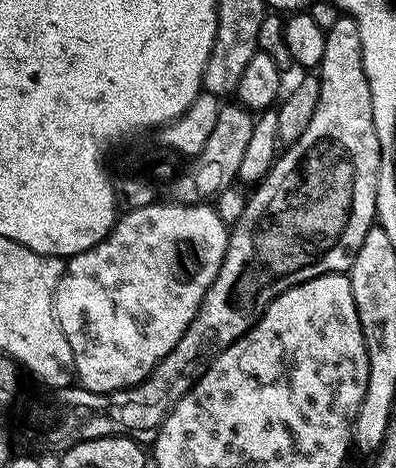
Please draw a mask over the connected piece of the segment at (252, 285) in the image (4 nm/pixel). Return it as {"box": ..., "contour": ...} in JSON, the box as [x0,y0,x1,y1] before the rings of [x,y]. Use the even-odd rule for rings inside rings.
{"box":[32,16,380,452],"contour":[[[342,16],[338,20],[338,24],[334,24],[334,28],[330,28],[326,32],[326,52],[322,52],[322,60],[318,67],[318,77],[320,79],[320,95],[318,96],[318,104],[314,110],[314,116],[310,119],[309,127],[306,128],[302,136],[298,140],[289,145],[283,153],[277,157],[276,163],[272,166],[272,170],[264,178],[261,178],[256,190],[253,194],[247,195],[244,203],[244,211],[240,219],[231,227],[228,235],[228,247],[226,248],[226,256],[222,260],[222,268],[218,272],[218,276],[214,276],[214,284],[210,284],[210,288],[206,292],[206,296],[200,305],[200,311],[196,314],[196,319],[190,324],[190,328],[186,328],[186,332],[182,336],[182,340],[178,340],[178,344],[166,355],[161,362],[146,375],[137,386],[127,386],[121,390],[114,392],[90,392],[85,390],[79,384],[70,386],[62,386],[51,391],[52,394],[40,406],[40,411],[36,414],[36,419],[32,422],[32,430],[36,434],[40,434],[40,438],[48,446],[53,446],[56,452],[69,450],[74,444],[85,442],[86,440],[94,440],[95,438],[109,438],[110,436],[123,436],[132,438],[135,442],[141,444],[155,443],[158,432],[162,428],[162,424],[166,424],[166,420],[170,416],[170,412],[174,412],[174,408],[182,400],[182,396],[186,396],[186,392],[192,390],[194,385],[201,376],[208,371],[208,365],[219,356],[222,351],[234,344],[247,330],[251,330],[256,325],[260,315],[264,309],[270,305],[278,296],[282,296],[282,292],[286,292],[290,288],[294,288],[298,284],[302,284],[306,280],[314,280],[323,274],[343,274],[351,271],[354,264],[354,255],[358,252],[358,248],[362,248],[362,240],[366,240],[366,232],[370,232],[370,228],[377,221],[376,216],[376,185],[378,184],[378,176],[380,175],[380,141],[378,140],[378,132],[374,128],[374,112],[372,111],[372,97],[370,96],[370,84],[366,80],[366,72],[364,71],[364,49],[362,48],[362,36],[360,29],[356,23],[356,19]]]}

